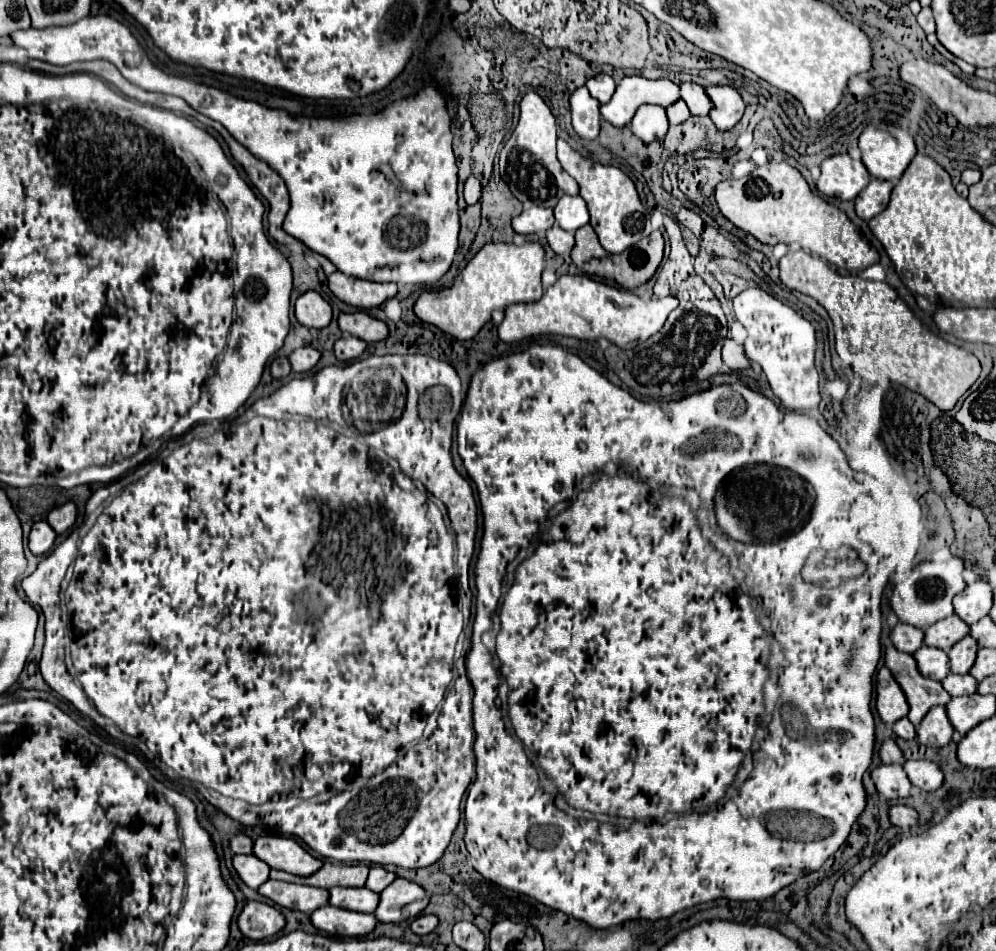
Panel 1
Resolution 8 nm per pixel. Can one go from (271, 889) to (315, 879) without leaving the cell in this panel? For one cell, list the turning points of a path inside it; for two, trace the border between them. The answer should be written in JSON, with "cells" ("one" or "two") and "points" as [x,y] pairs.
{"cells":"two","points":[[269,878],[272,878],[273,880],[285,881],[288,883],[298,885],[309,885],[312,887],[321,888],[321,890],[329,890]]}

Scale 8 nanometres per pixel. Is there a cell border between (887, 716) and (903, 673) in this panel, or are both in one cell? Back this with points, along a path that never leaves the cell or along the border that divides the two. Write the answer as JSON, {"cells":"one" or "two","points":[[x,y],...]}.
{"cells":"two","points":[[885,666],[892,672],[892,677],[906,696],[906,701],[909,705],[906,717]]}

